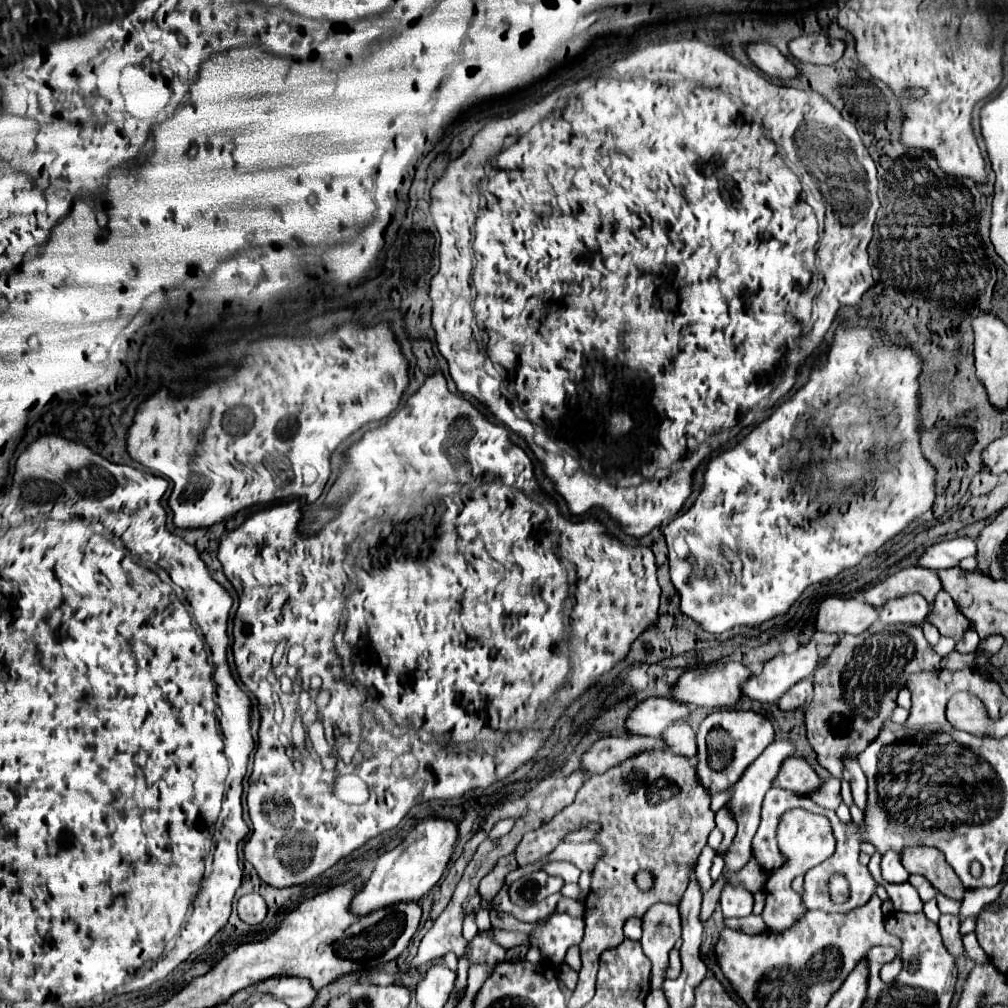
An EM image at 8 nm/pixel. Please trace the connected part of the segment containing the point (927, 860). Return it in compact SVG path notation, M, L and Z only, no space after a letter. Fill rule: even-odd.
M910 847L902 855L902 865L908 867L910 873L918 873L928 879L928 883L938 889L942 895L960 901L964 895L964 885L954 873L954 869L946 863L944 855L932 847Z

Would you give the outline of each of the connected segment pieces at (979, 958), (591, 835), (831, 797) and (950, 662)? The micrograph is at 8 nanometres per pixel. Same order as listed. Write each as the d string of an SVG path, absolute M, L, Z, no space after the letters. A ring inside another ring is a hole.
M975 932L965 935L962 940L967 954L976 965L983 965L988 960L984 950L978 944Z
M588 825L586 829L570 833L566 837L566 841L572 841L572 843L590 843L590 841L596 839L596 833L598 833L598 825Z
M830 777L830 779L822 779L820 787L816 791L812 791L808 795L814 803L820 803L820 805L830 805L832 809L836 809L842 801L840 797L840 779L836 777Z
M952 651L948 655L948 659L942 659L942 667L950 667L950 669L960 669L960 667L974 667L974 653L964 655L958 651Z

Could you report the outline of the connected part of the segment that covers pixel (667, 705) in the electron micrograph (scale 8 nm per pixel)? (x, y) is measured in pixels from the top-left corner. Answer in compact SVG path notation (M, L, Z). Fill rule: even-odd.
M646 699L640 701L624 721L624 733L642 735L642 737L658 737L666 725L672 721L684 721L688 717L688 707L676 703L672 699Z

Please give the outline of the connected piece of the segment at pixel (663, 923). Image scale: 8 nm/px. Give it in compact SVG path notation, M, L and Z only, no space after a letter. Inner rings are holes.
M656 903L642 917L642 951L652 963L650 988L661 988L666 979L669 953L680 939L680 917L676 905Z

